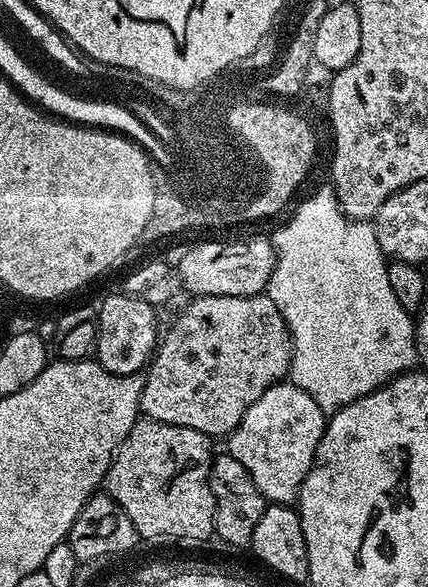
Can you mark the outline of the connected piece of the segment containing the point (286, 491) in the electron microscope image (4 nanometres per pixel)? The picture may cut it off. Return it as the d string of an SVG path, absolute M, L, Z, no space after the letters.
M285 380L276 383L274 386L268 386L266 392L262 392L262 396L258 396L258 400L254 400L254 404L250 404L250 408L246 408L246 416L242 416L242 420L232 429L232 433L227 435L226 446L227 453L234 456L234 460L238 460L238 464L242 464L242 468L246 468L246 472L250 472L250 480L254 480L254 484L258 488L258 492L262 492L265 500L272 504L292 504L299 499L300 489L306 480L306 476L312 471L316 460L316 449L324 435L326 425L326 412L322 408L318 408L318 404L314 404L314 400L306 392L302 392L302 388L298 388L292 381Z

